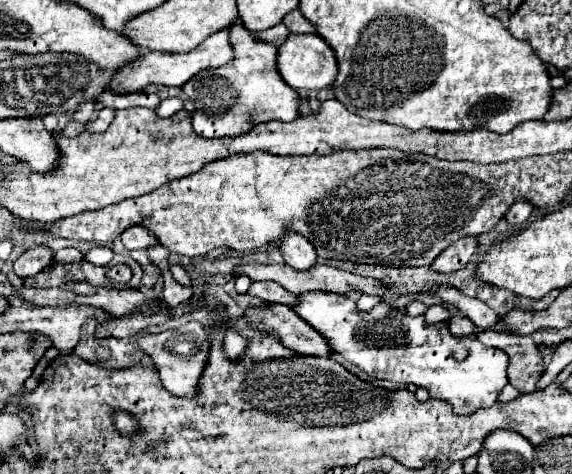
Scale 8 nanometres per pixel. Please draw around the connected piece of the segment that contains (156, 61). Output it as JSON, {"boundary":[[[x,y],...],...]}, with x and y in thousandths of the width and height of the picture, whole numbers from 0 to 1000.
{"boundary":[[[385,63],[371,76],[364,76],[353,93],[346,93],[339,105],[308,114],[308,110],[259,110],[245,122],[238,122],[231,135],[220,135],[210,143],[199,165],[189,173],[189,190],[199,190],[203,198],[231,198],[259,186],[262,177],[280,177],[280,181],[318,181],[329,173],[343,152],[385,135],[399,135],[406,127],[406,97],[399,93],[399,63]]]}

